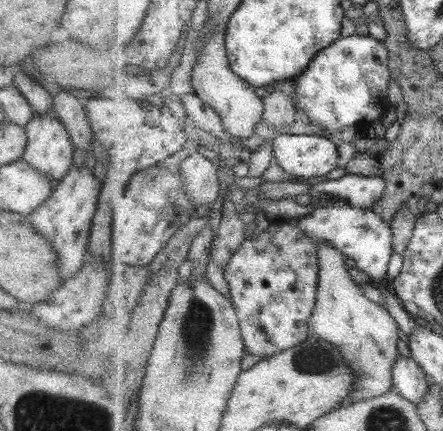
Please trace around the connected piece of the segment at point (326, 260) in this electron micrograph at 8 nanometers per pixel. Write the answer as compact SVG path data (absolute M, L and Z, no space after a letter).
M331 243L318 244L320 259L320 282L317 305L309 320L309 335L315 339L325 339L343 351L347 365L355 371L355 390L345 398L337 409L353 405L365 399L381 397L393 390L393 367L399 357L399 325L387 309L370 301L363 295L359 284L355 284L345 264L347 255L335 249Z

